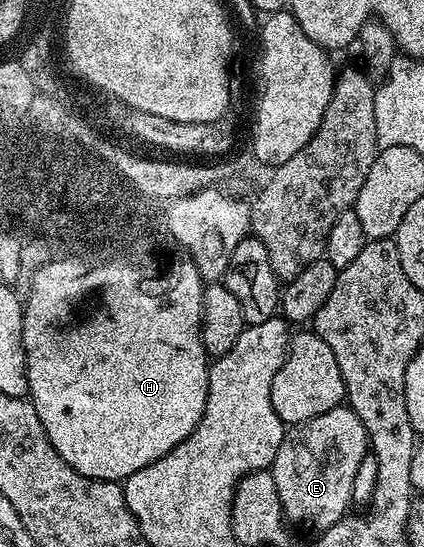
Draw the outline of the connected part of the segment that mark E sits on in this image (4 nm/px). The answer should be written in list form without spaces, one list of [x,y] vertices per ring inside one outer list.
[[[345,404],[336,406],[332,411],[324,411],[324,415],[316,415],[298,425],[289,426],[280,443],[280,451],[276,451],[276,459],[269,468],[287,522],[314,521],[315,530],[321,531],[347,516],[349,509],[346,508],[352,505],[352,483],[356,483],[356,467],[360,467],[367,455],[368,438],[364,423],[358,410]]]

